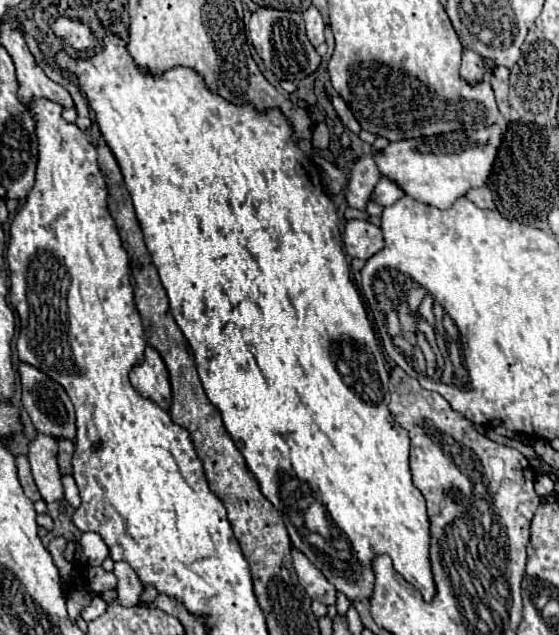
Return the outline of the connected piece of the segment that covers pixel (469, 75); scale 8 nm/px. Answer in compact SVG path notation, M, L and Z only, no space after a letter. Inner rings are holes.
M463 50L463 64L461 64L461 78L467 84L479 84L483 80L483 60L473 50Z

